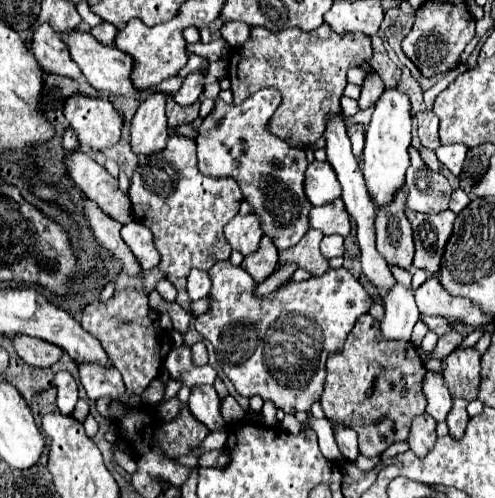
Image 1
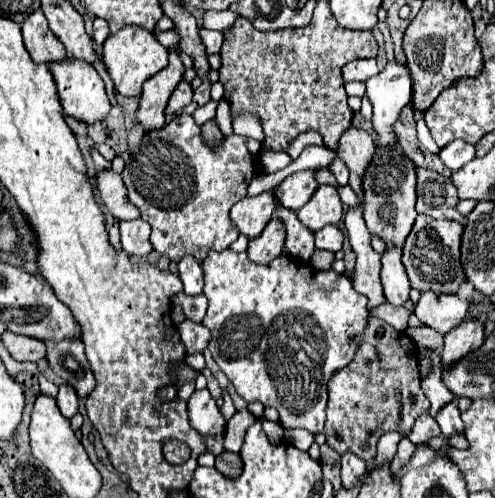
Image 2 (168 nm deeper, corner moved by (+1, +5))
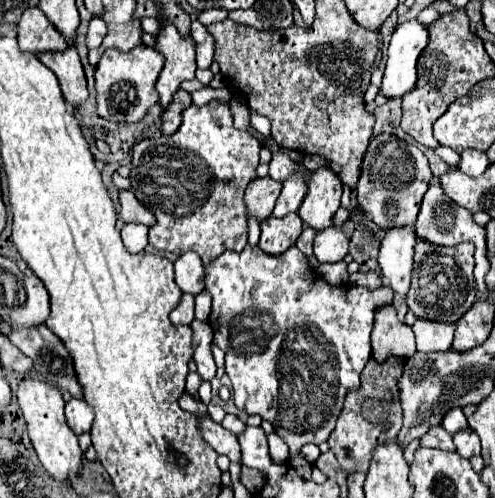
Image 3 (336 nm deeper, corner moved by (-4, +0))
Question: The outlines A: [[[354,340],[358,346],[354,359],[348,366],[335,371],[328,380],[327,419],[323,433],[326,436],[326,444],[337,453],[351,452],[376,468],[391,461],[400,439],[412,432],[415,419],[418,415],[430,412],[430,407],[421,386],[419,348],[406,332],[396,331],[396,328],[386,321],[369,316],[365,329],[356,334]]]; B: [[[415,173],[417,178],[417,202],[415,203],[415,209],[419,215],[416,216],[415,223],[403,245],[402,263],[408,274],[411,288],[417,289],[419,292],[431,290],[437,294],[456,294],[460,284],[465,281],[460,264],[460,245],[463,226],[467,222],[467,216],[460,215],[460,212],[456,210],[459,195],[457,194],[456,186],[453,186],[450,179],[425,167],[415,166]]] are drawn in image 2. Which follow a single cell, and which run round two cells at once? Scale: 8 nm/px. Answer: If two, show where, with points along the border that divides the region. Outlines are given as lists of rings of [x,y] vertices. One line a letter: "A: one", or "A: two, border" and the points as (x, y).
A: two, border (405, 435), (396, 430), (386, 432), (376, 443), (376, 452), (371, 463)
B: two, border (419, 214), (425, 213), (438, 219), (453, 219), (463, 225)

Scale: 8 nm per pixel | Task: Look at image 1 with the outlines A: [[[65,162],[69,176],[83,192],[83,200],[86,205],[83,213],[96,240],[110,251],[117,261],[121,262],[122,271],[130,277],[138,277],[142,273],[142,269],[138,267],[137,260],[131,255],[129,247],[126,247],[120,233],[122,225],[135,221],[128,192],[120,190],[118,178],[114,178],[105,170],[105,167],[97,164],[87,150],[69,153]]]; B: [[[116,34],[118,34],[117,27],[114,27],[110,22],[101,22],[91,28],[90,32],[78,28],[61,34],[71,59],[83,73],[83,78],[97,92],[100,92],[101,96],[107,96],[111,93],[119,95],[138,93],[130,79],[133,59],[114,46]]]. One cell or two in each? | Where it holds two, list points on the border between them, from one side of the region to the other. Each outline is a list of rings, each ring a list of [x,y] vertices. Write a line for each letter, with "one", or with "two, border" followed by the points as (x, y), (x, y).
A: two, border (83, 197), (86, 196), (91, 199), (103, 211), (122, 224)
B: two, border (89, 32), (102, 43), (113, 45)

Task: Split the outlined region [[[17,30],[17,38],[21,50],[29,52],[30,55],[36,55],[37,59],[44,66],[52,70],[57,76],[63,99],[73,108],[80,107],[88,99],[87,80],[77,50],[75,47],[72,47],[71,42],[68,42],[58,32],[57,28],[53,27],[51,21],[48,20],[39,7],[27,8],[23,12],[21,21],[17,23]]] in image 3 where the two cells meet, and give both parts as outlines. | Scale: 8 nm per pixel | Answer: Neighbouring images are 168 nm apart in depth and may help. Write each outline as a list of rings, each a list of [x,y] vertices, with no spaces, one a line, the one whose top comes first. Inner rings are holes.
[[[39,7],[27,8],[23,12],[21,21],[17,23],[17,30],[21,50],[29,52],[30,55],[60,51],[71,44],[58,32],[57,28],[53,27],[51,21]]]
[[[70,44],[63,50],[38,53],[36,57],[55,73],[63,99],[71,107],[80,107],[88,99],[87,80],[75,47]]]

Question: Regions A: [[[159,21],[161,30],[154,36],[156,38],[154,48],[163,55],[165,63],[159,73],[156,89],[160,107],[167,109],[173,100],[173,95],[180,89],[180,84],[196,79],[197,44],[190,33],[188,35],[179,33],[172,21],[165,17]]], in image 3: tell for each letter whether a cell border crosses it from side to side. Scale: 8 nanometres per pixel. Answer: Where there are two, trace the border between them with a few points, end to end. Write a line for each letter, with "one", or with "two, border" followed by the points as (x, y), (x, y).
A: one

